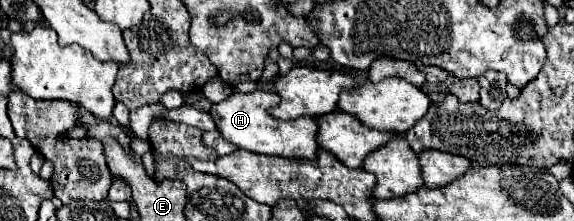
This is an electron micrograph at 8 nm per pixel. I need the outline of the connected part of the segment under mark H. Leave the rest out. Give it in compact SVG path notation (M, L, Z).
M255 90L251 94L231 94L219 104L213 104L209 114L213 116L217 130L225 140L231 144L245 148L249 152L265 154L265 156L283 156L283 158L297 158L297 160L313 160L317 154L317 140L315 140L315 120L301 118L301 120L277 120L267 114L271 106L279 104L279 96L265 90Z

